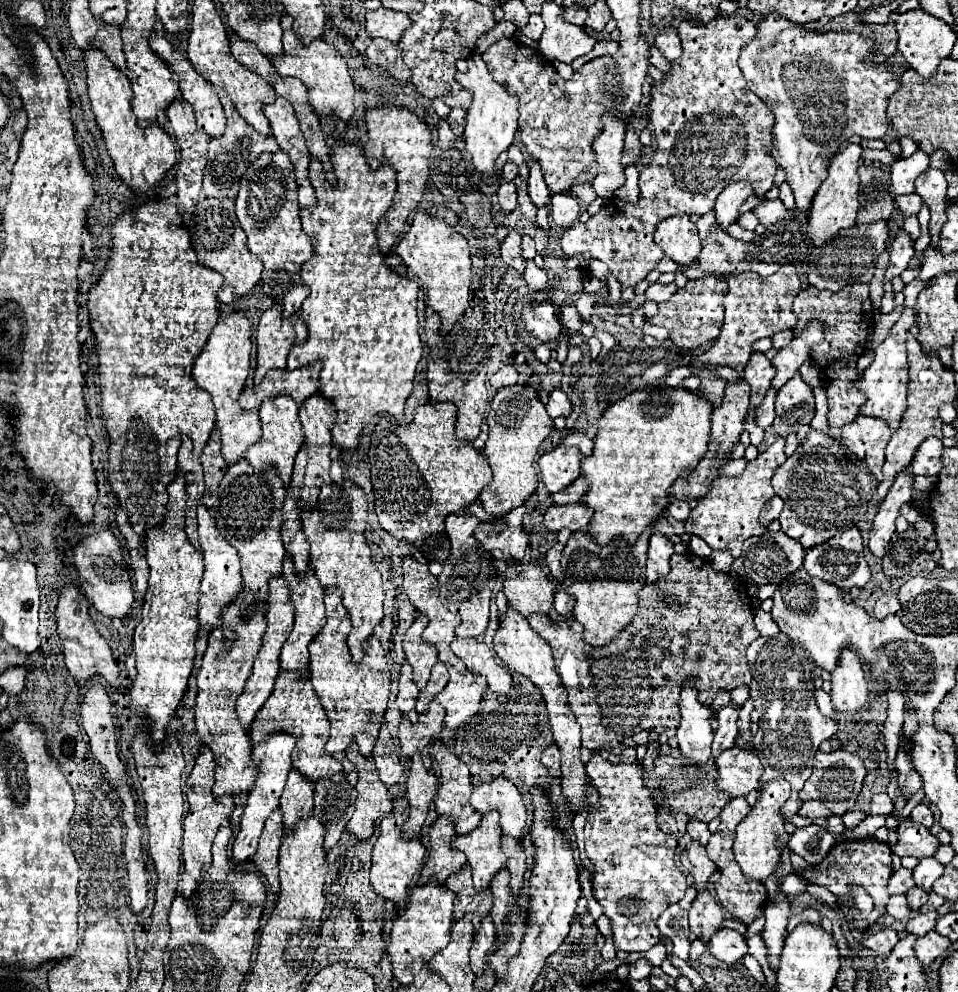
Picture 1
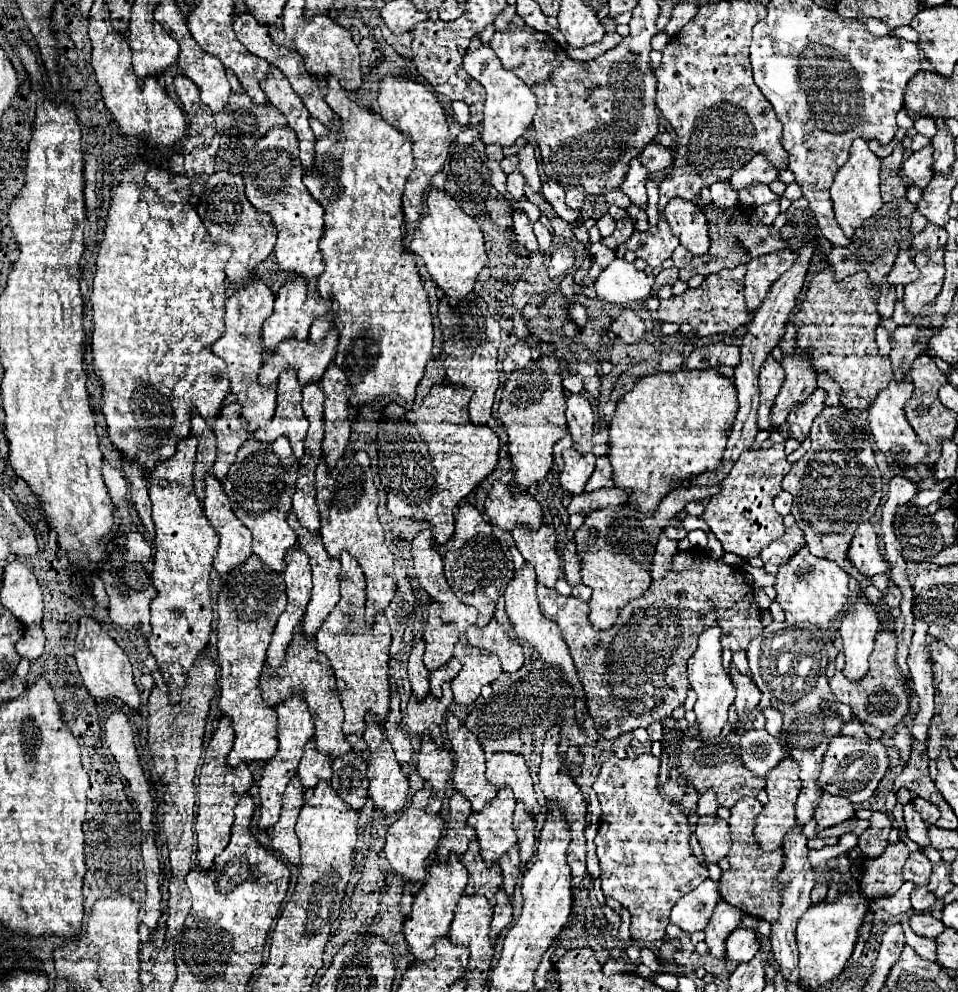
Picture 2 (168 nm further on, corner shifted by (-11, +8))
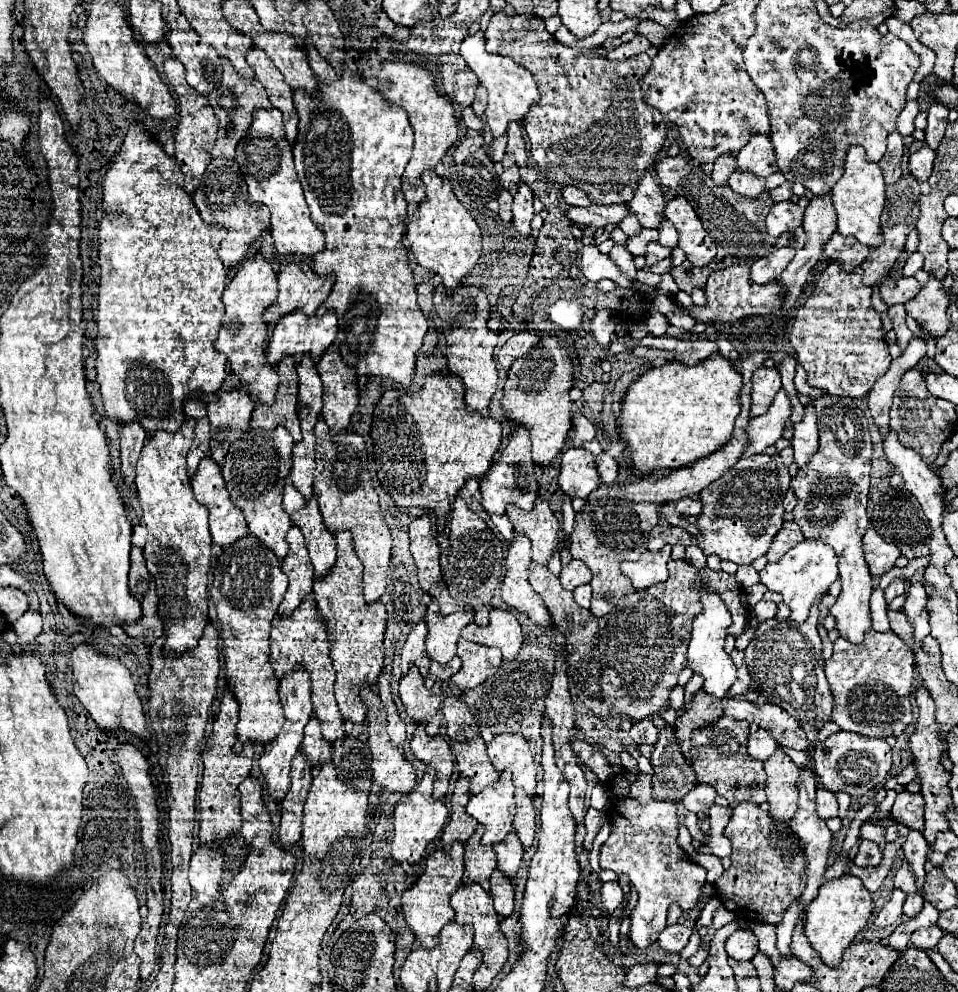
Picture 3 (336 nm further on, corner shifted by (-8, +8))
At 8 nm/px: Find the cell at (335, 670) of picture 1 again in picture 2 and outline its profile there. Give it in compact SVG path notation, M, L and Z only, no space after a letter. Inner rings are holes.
M350 554L340 556L340 602L334 606L330 616L324 620L316 632L316 650L326 654L334 668L336 688L346 712L342 732L362 734L364 732L364 714L376 714L380 722L386 720L390 710L390 682L388 682L388 648L390 648L390 626L384 614L376 616L374 626L364 624L364 574L362 568Z

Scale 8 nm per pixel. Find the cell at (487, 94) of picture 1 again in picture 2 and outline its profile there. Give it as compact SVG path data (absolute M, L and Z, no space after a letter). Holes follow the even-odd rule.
M482 44L474 52L464 54L464 70L472 78L476 78L486 90L484 120L482 120L482 142L484 144L496 144L498 142L502 148L512 146L526 132L526 128L532 122L532 116L536 112L534 92L514 72L502 68L494 50L486 44Z

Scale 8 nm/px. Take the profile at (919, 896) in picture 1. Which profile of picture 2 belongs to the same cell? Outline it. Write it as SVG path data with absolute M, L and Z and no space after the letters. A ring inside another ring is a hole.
M916 886L910 894L912 898L912 910L914 912L928 912L936 904L936 896L926 886Z

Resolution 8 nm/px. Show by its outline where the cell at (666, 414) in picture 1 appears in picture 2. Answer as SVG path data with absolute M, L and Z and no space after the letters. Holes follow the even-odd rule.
M680 370L680 372L658 372L658 374L652 374L652 376L646 376L646 378L640 378L636 382L636 386L624 394L624 398L618 402L618 408L612 416L612 422L610 422L610 464L614 468L614 474L612 474L612 482L616 488L622 488L622 490L632 490L632 498L628 498L626 504L638 508L642 514L654 514L656 512L656 506L660 504L660 500L664 498L664 494L668 494L672 490L672 482L688 482L688 478L696 478L696 474L704 474L704 470L714 470L720 460L722 460L722 454L726 450L726 440L730 436L730 430L732 430L732 424L734 424L734 418L736 418L736 410L738 410L738 400L736 400L736 388L734 384L718 374L716 370Z

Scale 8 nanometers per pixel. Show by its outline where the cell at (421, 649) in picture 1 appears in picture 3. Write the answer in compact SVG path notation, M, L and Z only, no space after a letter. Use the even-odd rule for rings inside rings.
M429 608L427 616L427 654L439 664L447 664L455 656L457 638L461 630L473 622L473 612L455 612L441 616L437 610Z

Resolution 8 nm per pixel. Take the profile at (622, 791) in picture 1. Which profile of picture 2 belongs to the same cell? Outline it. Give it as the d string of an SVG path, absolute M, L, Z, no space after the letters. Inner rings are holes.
M652 754L622 760L610 756L592 786L602 804L600 828L594 840L602 870L602 892L622 902L632 914L632 938L646 942L666 936L672 906L708 878L706 866L698 862L688 844L688 818L658 792L658 770L660 762Z

